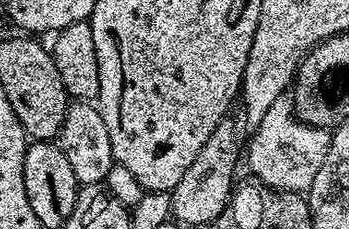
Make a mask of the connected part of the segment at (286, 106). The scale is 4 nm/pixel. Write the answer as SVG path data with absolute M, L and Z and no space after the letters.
M283 95L268 107L264 119L249 134L250 146L245 146L244 161L250 164L261 184L270 189L292 191L305 194L312 187L312 179L316 179L316 171L324 163L324 155L328 155L331 130L321 129L315 125L306 125L294 116L294 107L289 96Z

